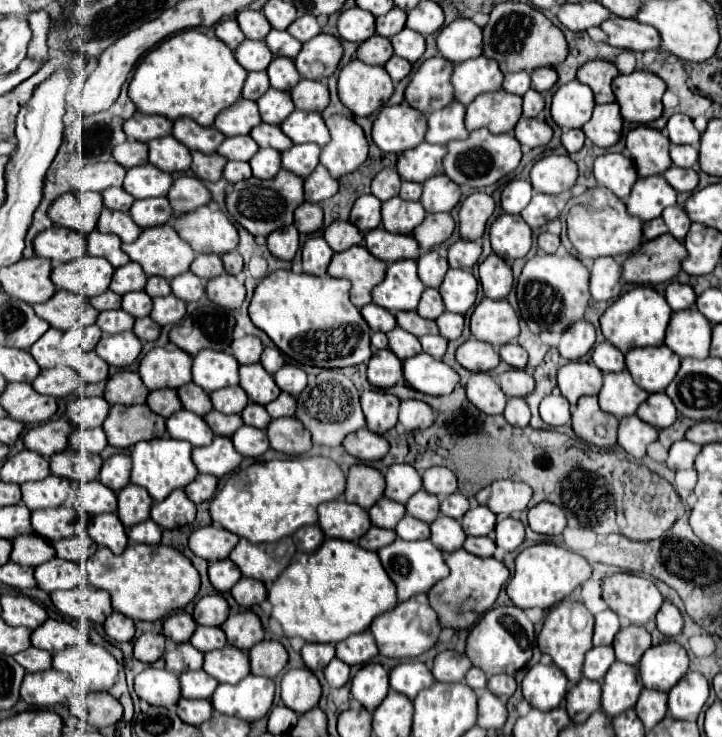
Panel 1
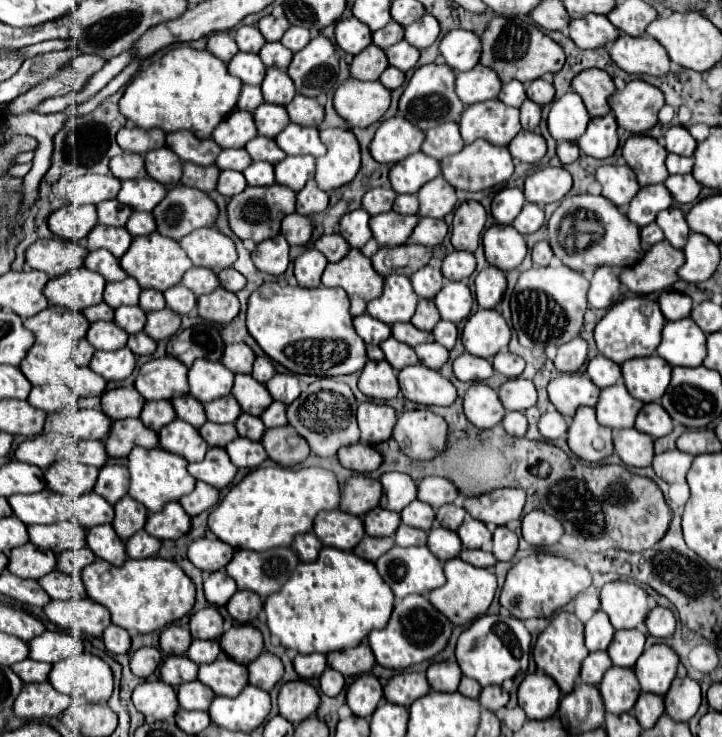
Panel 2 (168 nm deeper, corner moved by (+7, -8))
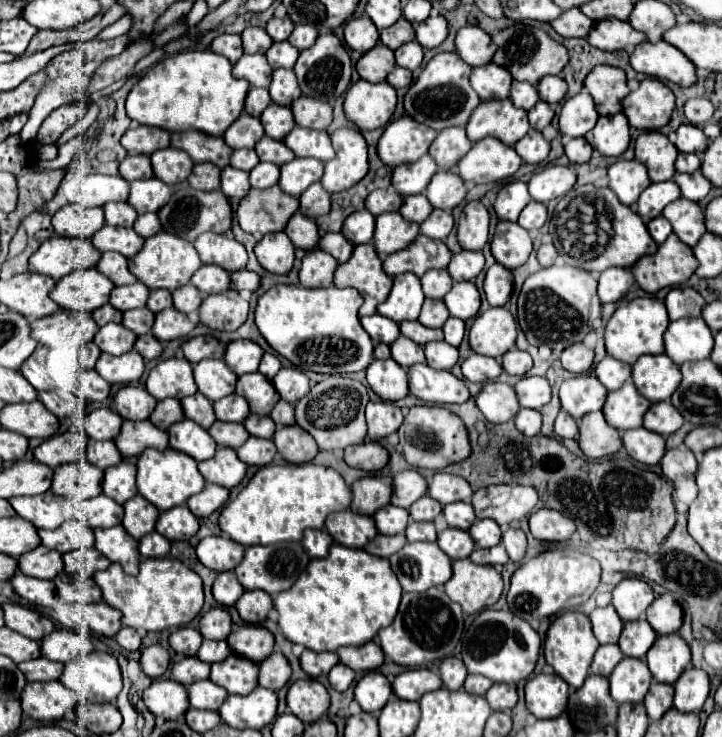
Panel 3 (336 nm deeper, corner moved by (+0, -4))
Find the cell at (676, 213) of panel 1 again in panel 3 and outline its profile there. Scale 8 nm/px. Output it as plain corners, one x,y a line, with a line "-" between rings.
678,198
672,204
668,204
662,212
668,222
672,224
674,234
688,246
696,246
702,234
706,232
704,226
704,212
702,208
686,198

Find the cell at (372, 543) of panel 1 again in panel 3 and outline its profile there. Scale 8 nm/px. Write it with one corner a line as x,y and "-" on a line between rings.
378,534
372,542
368,542
368,544
364,546
364,550
366,550
368,554
380,556
380,558
390,558
390,556
396,554
404,544
406,544
406,536
404,536
404,534
396,534
396,536

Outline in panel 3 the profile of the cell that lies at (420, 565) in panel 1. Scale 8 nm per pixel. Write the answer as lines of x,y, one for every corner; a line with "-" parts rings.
436,542
406,544
400,552
390,556
390,564
392,564
392,570
398,576
404,592
424,592
432,586
446,584
452,576
452,560
448,560
448,556
444,556
444,552
440,552

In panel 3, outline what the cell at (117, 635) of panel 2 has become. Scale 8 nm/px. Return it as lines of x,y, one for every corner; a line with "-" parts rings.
124,626
118,634
116,634
116,642
124,648
124,650
128,650
128,652
132,652
132,650
138,650
140,648
140,644
142,644
142,638
140,638
140,634
134,630
134,628
128,628
128,626

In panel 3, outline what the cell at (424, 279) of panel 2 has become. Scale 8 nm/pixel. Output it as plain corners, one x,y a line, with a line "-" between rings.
428,270
420,280
422,280
424,296
426,298
436,298
436,300
442,300
454,284
446,270

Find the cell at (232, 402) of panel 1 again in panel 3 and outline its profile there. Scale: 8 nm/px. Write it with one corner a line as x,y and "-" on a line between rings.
230,394
222,400
216,400
214,412
216,412
218,420
222,420
222,422
244,422
246,416
250,414
248,402
236,394

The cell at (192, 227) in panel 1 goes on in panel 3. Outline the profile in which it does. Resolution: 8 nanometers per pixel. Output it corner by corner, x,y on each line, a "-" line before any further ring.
204,232
196,238
194,248
200,254
200,260
204,264
216,264
222,266
226,272
236,272
246,268
248,254
246,248
234,240
234,236
228,234
214,234
214,232

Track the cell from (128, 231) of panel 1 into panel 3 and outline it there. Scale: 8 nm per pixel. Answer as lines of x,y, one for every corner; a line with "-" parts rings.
104,226
100,232
94,234
92,244
98,252
118,252
126,258
132,258
144,246
144,238
140,238
132,228
122,226

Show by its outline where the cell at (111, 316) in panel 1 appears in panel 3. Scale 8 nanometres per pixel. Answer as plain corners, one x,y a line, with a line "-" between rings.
114,322
100,328
94,336
94,344
102,352
112,354
112,356
126,354
128,350
134,348
134,342
136,342
136,334
130,332
128,328
124,328
122,324
114,324

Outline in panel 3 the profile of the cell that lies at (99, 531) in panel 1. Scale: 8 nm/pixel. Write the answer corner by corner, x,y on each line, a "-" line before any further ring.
122,526
112,528
96,528
96,548
108,556
108,560
118,562
126,574
136,576
138,564
140,564
140,552
138,542
128,536
128,532

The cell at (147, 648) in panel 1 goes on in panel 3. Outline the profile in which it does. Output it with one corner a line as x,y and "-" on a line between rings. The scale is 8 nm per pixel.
154,644
154,646
142,650
140,664
142,664
142,670
144,670
146,676
150,676
150,678
160,678
160,676
168,670
170,656
168,656
168,652
166,652
162,646

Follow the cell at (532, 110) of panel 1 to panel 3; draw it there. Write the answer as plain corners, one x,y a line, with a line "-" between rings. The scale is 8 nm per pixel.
540,100
540,102
536,102
536,106
528,112
528,118
530,118
530,126
532,126
534,130
544,130
544,128
552,122
554,110
550,108
550,104
546,104
544,100

